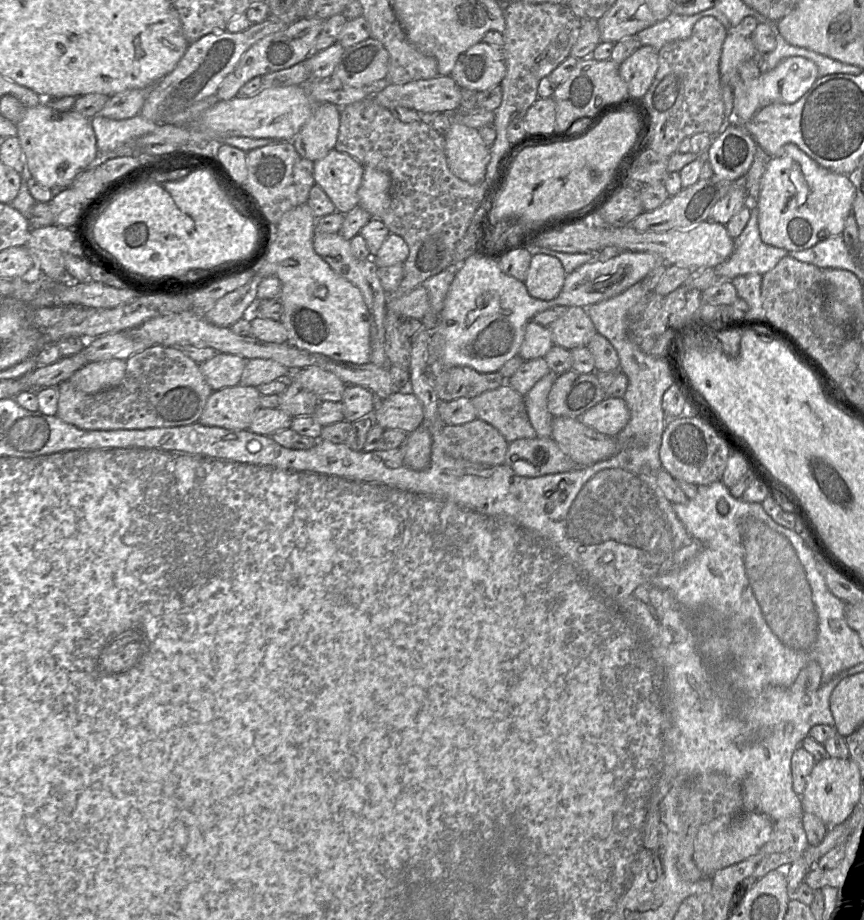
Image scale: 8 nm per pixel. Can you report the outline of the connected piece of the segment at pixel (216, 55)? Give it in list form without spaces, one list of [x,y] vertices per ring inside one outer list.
[[[269,14],[262,23],[253,24],[244,31],[212,32],[190,43],[173,71],[149,89],[149,94],[138,115],[156,125],[170,124],[170,119],[177,113],[207,97],[216,95],[225,77],[235,69],[242,55],[254,43],[267,35],[285,30],[290,25]]]

